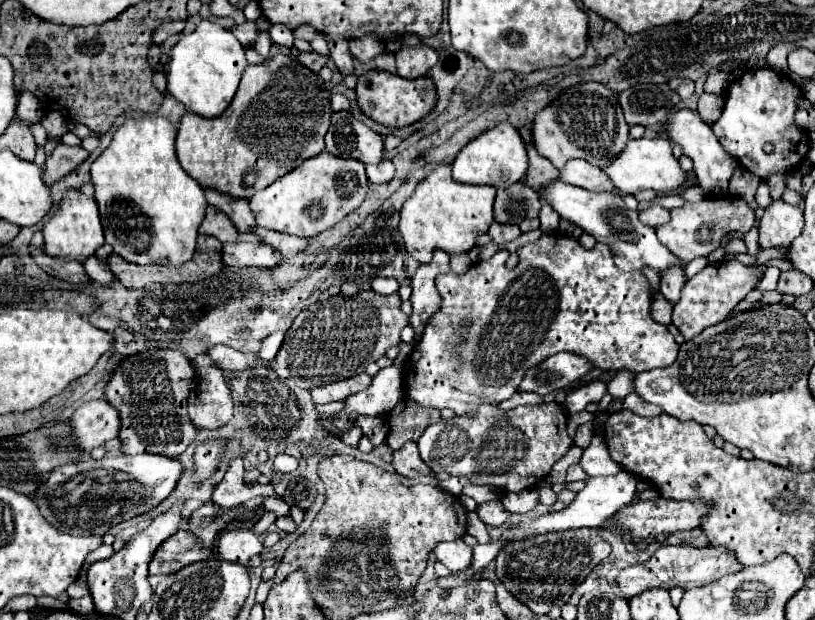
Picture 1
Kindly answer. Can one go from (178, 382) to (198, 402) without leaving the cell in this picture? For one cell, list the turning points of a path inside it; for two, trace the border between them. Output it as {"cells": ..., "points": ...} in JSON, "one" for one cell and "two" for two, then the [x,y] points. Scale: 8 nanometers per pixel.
{"cells":"two","points":[[195,369],[195,378],[193,379],[191,385],[191,392],[188,398],[187,411],[190,415],[190,420],[192,421],[192,424],[198,430]]}

